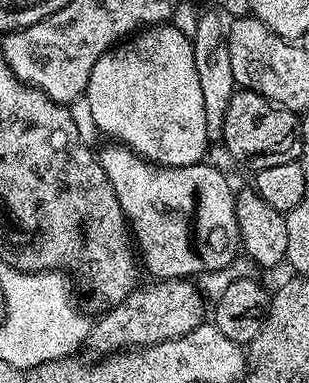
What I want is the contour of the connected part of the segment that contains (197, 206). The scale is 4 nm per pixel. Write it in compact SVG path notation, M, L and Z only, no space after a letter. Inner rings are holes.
M122 143L107 144L111 145L103 150L100 148L97 156L105 175L109 175L109 183L113 183L113 191L117 191L117 199L127 217L142 268L146 272L148 269L155 279L195 279L198 273L212 275L230 270L235 256L240 256L241 240L235 210L237 193L234 188L231 190L226 175L217 166L208 163L172 169L156 167L152 161L138 157Z

